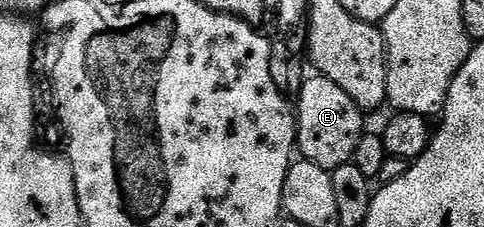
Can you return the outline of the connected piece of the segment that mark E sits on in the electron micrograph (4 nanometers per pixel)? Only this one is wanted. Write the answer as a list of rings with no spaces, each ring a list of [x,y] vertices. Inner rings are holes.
[[[313,76],[298,90],[298,106],[296,102],[296,150],[305,161],[315,162],[318,166],[333,168],[343,166],[351,161],[356,149],[355,143],[349,140],[353,134],[361,135],[363,111],[357,104],[332,84],[332,80],[321,76]]]

